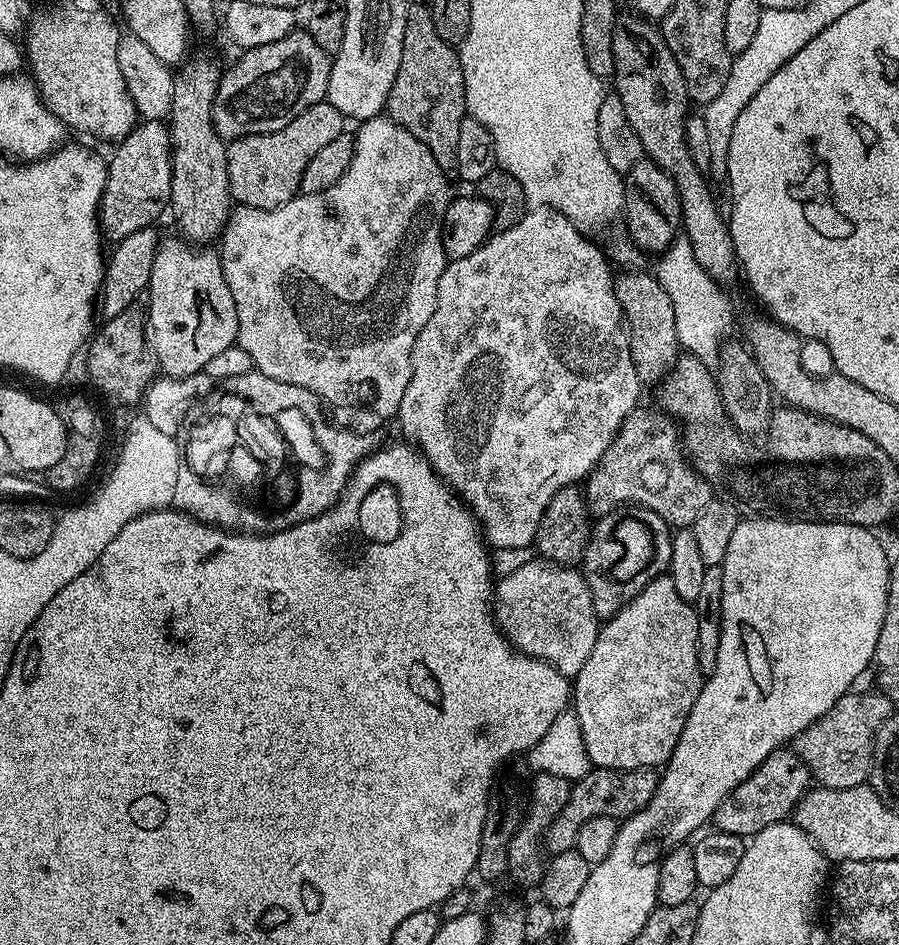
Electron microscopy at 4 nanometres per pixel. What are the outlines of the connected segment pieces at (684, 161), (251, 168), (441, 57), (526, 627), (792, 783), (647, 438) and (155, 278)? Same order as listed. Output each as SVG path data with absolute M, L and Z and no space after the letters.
M643 18L631 19L625 24L623 21L614 34L615 95L619 96L622 102L622 110L630 122L634 134L638 134L638 142L642 142L645 157L654 161L674 182L674 186L678 190L682 230L686 239L694 246L694 258L698 258L698 262L702 262L702 268L710 274L710 278L717 280L721 286L728 286L728 283L738 276L736 251L732 245L732 236L728 233L725 213L723 211L720 213L715 198L708 190L709 181L706 179L705 173L694 162L694 158L690 158L686 126L684 125L690 115L690 101L686 82L682 78L682 70L678 66L678 62L674 62L674 54L670 54L670 46L666 46L661 29L655 23Z
M321 102L302 110L290 126L261 136L243 136L228 144L226 170L233 201L245 208L277 208L290 202L300 191L302 170L322 146L345 135L346 118L335 106Z
M409 3L408 17L406 18L406 34L402 38L402 62L398 66L398 78L394 78L394 86L388 95L387 115L394 122L401 124L414 138L421 140L434 154L438 166L445 170L456 167L458 154L458 130L466 118L466 90L464 89L464 75L460 65L459 51L453 45L447 44L434 30L432 9L427 3Z
M543 558L526 562L526 566L521 566L514 574L506 574L495 581L494 615L497 628L504 633L504 637L516 651L545 660L565 678L576 677L582 666L586 666L586 658L590 658L590 650L594 650L594 642L602 623L601 617L594 610L594 598L590 594L590 586L583 571L563 564L551 564Z
M785 746L774 750L746 782L742 782L718 806L713 814L711 823L715 831L725 832L751 838L758 834L758 830L766 830L766 826L787 821L795 813L798 802L810 790L813 783L812 773L809 772L806 762L798 758L798 754L791 747Z
M640 406L629 414L606 454L602 454L596 467L588 473L586 499L593 517L606 516L632 505L654 510L673 529L687 528L713 500L712 485L692 467L682 447L677 421L663 411L655 411L647 412Z
M183 238L175 239L161 239L154 254L146 289L146 335L149 349L163 375L192 376L195 372L203 372L210 358L236 343L238 310L234 306L230 286L226 286L219 251L212 246L197 246Z

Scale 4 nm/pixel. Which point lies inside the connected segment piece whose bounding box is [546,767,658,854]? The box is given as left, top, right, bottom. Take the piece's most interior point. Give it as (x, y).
(603, 792)

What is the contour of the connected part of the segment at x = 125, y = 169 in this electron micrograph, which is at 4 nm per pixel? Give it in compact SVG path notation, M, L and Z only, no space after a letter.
M144 120L132 129L129 136L115 145L116 153L107 161L108 177L104 193L100 198L98 219L100 230L109 241L115 242L126 238L126 234L134 234L134 230L155 225L160 211L169 207L172 199L172 137L168 134L167 123L158 120Z

